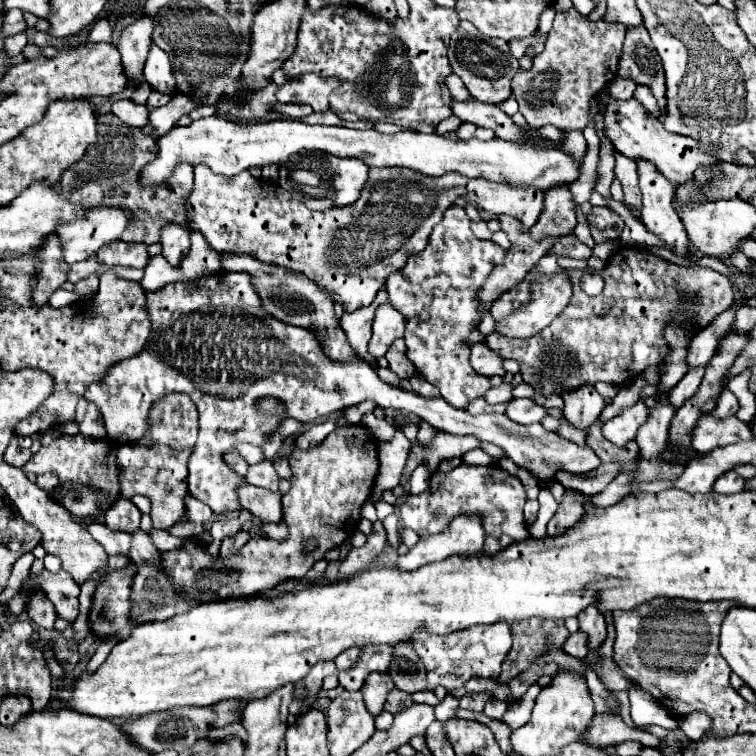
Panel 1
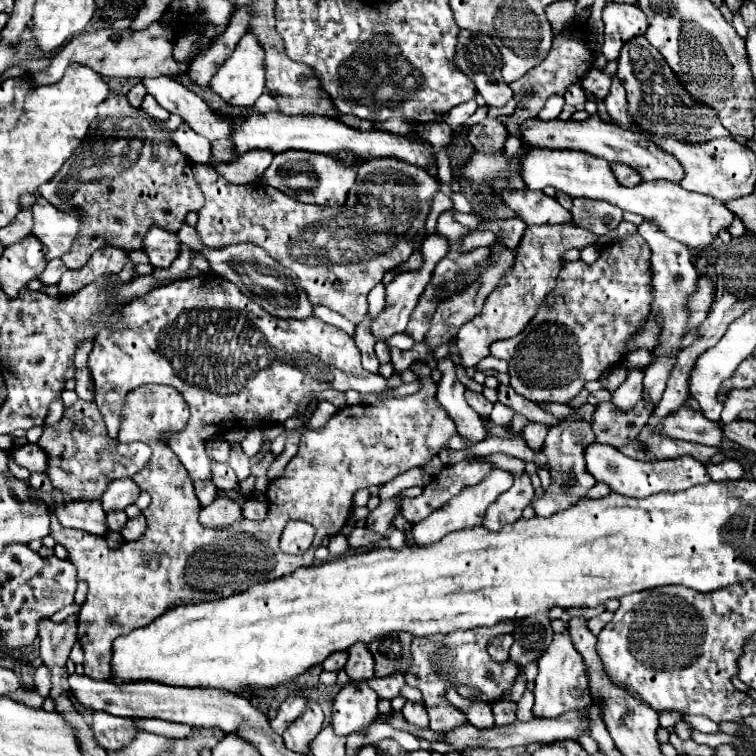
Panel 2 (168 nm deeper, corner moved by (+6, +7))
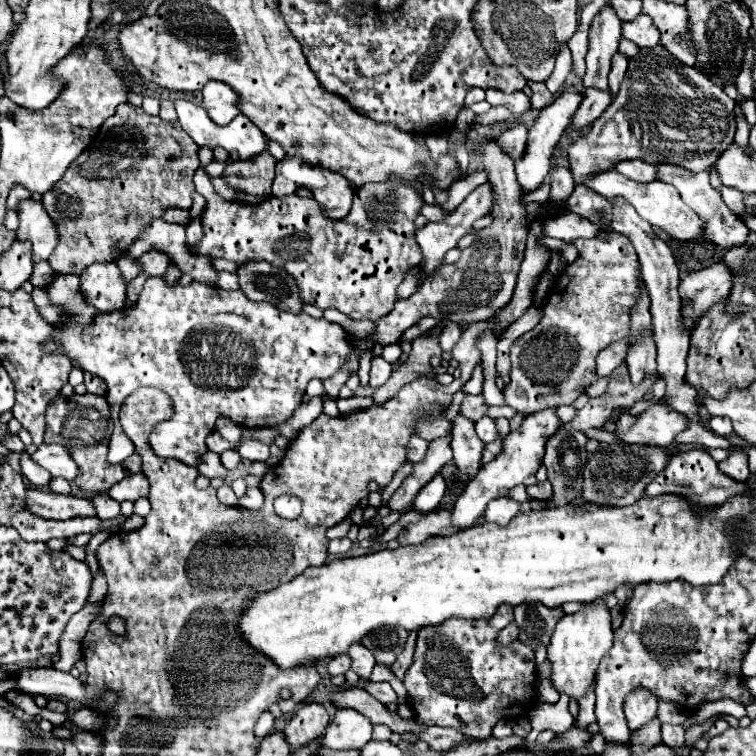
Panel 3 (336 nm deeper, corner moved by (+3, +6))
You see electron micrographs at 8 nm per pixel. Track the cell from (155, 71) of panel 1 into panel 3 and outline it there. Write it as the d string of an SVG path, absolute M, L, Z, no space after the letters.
M175 100L175 110L177 110L177 120L179 120L181 128L183 128L199 146L211 146L211 148L221 146L221 148L225 148L225 150L229 152L231 160L249 160L249 158L253 158L253 156L257 156L257 154L261 154L261 152L265 150L263 132L261 132L247 116L243 116L243 114L239 114L231 124L219 126L219 124L215 124L215 122L207 116L207 112L205 112L205 108L203 108L201 104L195 104L195 102L191 102L191 100Z

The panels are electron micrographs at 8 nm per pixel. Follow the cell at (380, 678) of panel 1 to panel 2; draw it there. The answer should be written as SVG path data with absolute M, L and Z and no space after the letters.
M366 681L346 685L332 703L332 729L340 737L364 729L378 717L378 695Z

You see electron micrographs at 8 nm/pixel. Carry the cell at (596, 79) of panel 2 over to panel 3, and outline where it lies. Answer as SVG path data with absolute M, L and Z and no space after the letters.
M587 88L585 90L585 100L581 102L579 110L573 116L573 124L575 128L583 128L587 124L591 124L595 118L599 118L599 114L611 104L611 94L605 90L597 90L597 88Z

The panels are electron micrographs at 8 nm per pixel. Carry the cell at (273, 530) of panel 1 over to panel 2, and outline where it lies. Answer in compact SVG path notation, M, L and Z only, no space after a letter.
M250 497L250 499L246 499L244 505L242 505L242 515L244 515L246 519L252 519L252 521L262 521L262 519L266 519L266 509L268 509L266 503L262 503L262 501L252 501L252 497Z

